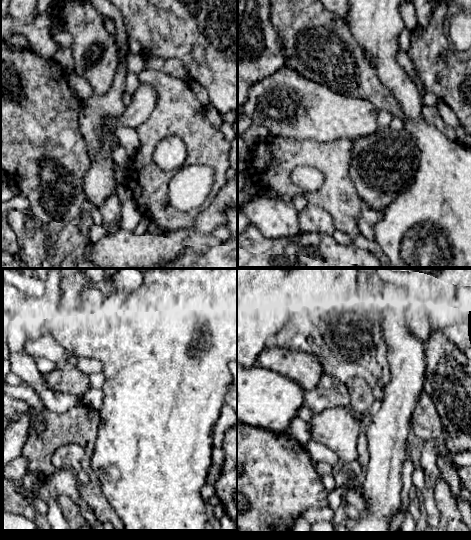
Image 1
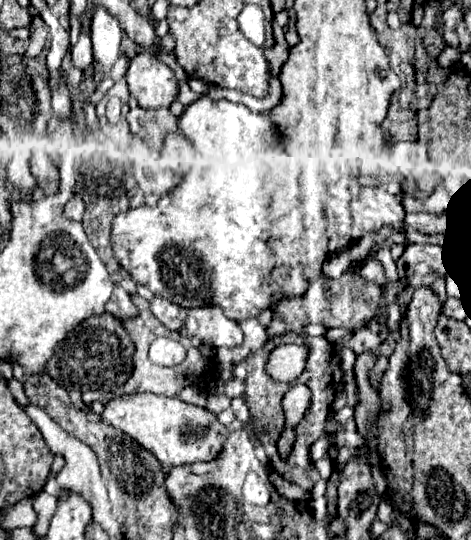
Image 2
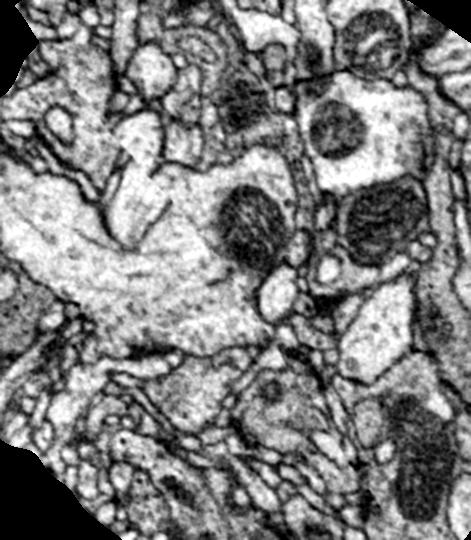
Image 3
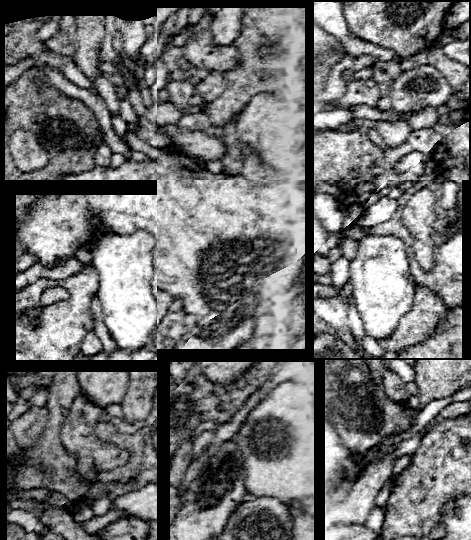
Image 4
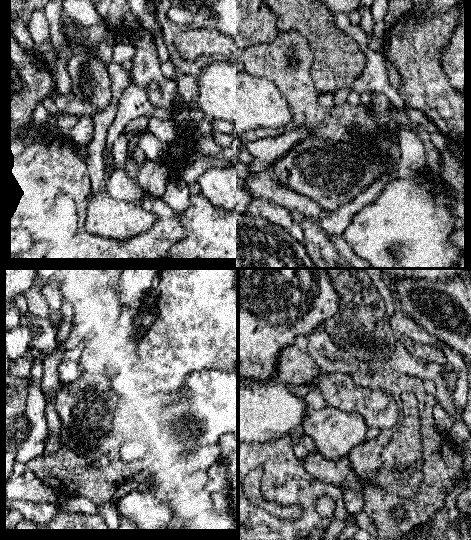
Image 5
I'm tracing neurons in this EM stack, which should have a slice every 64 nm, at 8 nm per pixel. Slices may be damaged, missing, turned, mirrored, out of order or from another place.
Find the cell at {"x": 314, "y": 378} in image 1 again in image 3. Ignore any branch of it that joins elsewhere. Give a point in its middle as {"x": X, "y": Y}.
{"x": 182, "y": 145}

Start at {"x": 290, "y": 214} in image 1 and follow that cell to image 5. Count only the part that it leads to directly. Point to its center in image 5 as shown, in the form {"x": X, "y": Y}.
{"x": 225, "y": 188}

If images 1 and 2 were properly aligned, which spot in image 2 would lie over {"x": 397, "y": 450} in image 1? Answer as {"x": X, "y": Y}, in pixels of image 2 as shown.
{"x": 90, "y": 51}

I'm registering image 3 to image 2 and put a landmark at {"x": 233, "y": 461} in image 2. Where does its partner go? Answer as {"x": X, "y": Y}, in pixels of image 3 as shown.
{"x": 361, "y": 392}

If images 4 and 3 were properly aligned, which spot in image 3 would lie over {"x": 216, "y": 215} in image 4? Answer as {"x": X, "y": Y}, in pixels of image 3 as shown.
{"x": 216, "y": 294}

